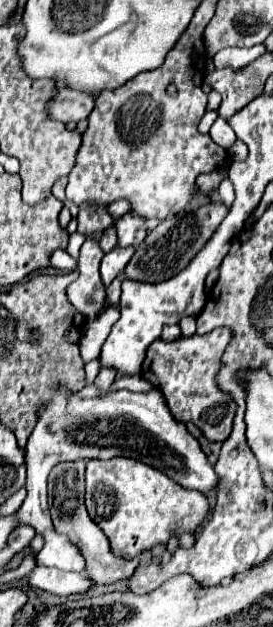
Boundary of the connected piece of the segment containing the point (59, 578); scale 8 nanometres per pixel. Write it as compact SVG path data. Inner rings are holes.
M35 567L29 577L29 583L59 597L87 593L91 587L95 587L95 581L91 581L87 575L67 573L57 567Z

